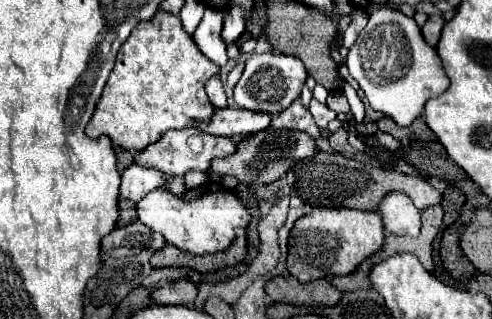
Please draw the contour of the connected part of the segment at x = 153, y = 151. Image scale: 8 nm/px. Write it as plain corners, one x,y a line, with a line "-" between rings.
197,128
169,130
157,144
149,144
149,148
135,154
135,164
145,164
145,168
157,168
165,172
165,176
185,176
191,170
207,170
213,158
225,158
235,152
235,140
227,136
211,136

